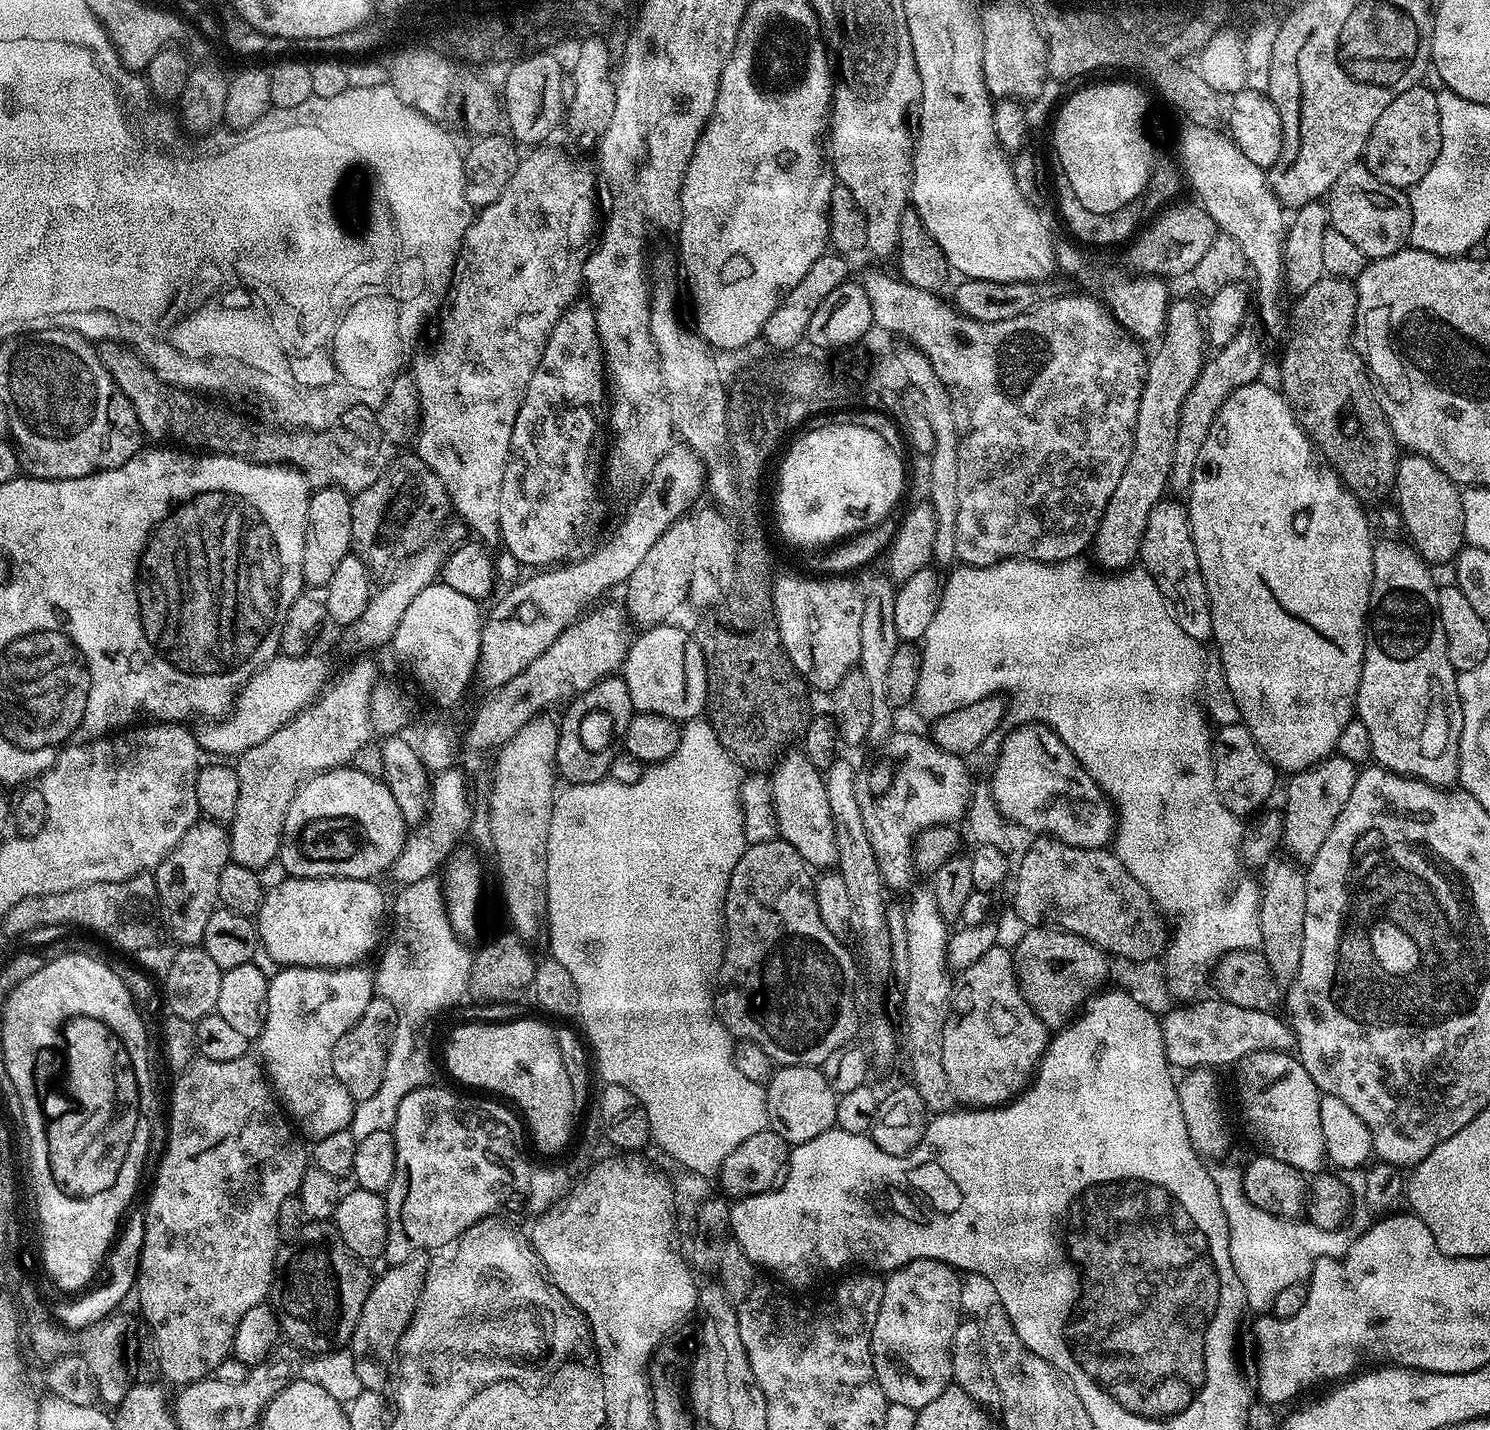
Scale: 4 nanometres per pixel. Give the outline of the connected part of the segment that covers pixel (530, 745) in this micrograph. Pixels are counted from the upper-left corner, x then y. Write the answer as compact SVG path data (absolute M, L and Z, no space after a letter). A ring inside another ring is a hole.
M531 722L522 726L499 749L496 769L492 772L492 793L488 796L488 836L492 839L492 852L496 855L496 872L500 875L500 896L504 899L504 912L508 915L511 931L521 940L533 942L545 935L548 922L548 895L546 894L546 838L550 834L552 802L556 798L558 773L556 747L560 737L555 723Z

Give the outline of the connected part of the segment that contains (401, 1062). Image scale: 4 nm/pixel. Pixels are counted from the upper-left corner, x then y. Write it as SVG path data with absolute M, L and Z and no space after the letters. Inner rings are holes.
M396 1024L394 1035L388 1045L388 1061L382 1078L382 1086L378 1086L371 1098L359 1101L352 1109L351 1129L356 1140L367 1138L377 1130L391 1130L398 1118L398 1106L402 1098L416 1088L423 1088L432 1076L432 1048L428 1045L426 1029L417 1024Z

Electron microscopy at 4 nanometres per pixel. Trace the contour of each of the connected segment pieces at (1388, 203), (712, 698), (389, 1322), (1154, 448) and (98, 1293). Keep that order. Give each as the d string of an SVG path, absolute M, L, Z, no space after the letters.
M1357 162L1338 174L1338 182L1326 197L1330 226L1354 242L1369 261L1392 256L1409 243L1412 207L1401 189L1382 182L1363 163Z
M740 476L735 479L734 501L740 507L741 518L748 520L744 524L744 532L742 528L742 539L738 544L736 577L723 601L724 613L721 616L704 616L694 627L708 675L706 719L714 734L718 734L718 742L722 742L733 760L752 774L764 774L775 769L781 757L791 749L788 747L795 740L797 743L806 727L806 681L784 655L780 631L776 629L776 611L772 609L772 552L764 541L763 526L756 521L760 516L760 497L762 492L751 478Z
M415 1252L410 1258L406 1258L406 1262L385 1267L385 1272L375 1277L370 1294L366 1298L366 1306L362 1306L358 1326L354 1326L350 1345L356 1380L362 1382L365 1392L383 1393L387 1384L389 1387L396 1347L418 1306L429 1259L428 1252Z
M1173 299L1168 306L1159 344L1160 349L1151 353L1148 377L1144 379L1142 398L1138 402L1130 462L1126 462L1122 479L1118 481L1114 494L1110 494L1110 502L1106 502L1106 510L1096 528L1096 558L1106 570L1122 570L1139 557L1140 539L1145 530L1146 518L1153 506L1165 499L1167 492L1164 491L1169 491L1180 407L1206 363L1206 333L1201 309L1196 309L1188 300Z
M133 1202L128 1207L127 1216L106 1260L106 1272L108 1268L109 1274L106 1282L98 1288L93 1287L91 1290L85 1291L77 1298L62 1298L64 1300L55 1304L54 1313L52 1313L53 1319L63 1327L76 1332L86 1330L90 1325L96 1324L117 1311L121 1307L120 1302L127 1295L130 1296L135 1289L142 1240L145 1237L145 1216L140 1212L141 1206L142 1204Z

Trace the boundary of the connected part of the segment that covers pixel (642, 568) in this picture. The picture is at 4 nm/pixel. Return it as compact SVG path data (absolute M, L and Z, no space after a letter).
M681 518L679 520L676 520L668 527L666 530L666 534L662 534L662 538L658 538L658 542L654 542L654 546L650 546L650 551L646 553L646 558L642 558L642 562L638 562L637 568L634 570L634 574L630 574L630 578L628 579L627 585L626 585L626 591L628 593L624 596L624 604L626 607L628 607L627 615L630 617L632 615L632 620L636 624L641 624L639 627L641 629L647 630L649 628L656 627L657 624L663 624L665 621L667 621L669 618L672 618L672 615L675 614L676 611L680 608L680 603L685 603L685 601L688 600L688 587L690 586L690 570L694 566L694 549L695 549L695 543L697 539L694 535L694 526L692 525L691 519L688 518Z

